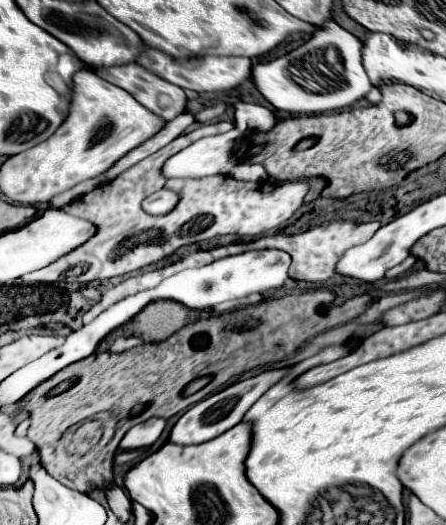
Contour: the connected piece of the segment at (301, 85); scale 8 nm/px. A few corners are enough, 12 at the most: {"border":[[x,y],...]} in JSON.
{"border":[[332,19],[252,77],[274,109],[312,115],[370,91],[362,43]]}

